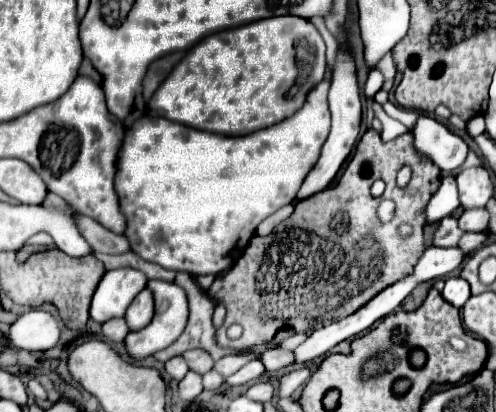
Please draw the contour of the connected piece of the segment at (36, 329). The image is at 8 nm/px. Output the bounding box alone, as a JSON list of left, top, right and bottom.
[10,310,60,350]

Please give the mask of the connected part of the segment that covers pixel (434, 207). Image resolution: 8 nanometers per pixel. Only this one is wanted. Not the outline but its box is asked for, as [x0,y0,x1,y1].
[426,176,460,222]

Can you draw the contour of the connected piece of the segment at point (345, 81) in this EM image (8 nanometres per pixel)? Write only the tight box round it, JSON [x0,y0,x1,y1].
[296,46,362,200]

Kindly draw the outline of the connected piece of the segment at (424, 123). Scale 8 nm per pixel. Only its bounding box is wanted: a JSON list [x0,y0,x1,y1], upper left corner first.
[412,114,468,172]

